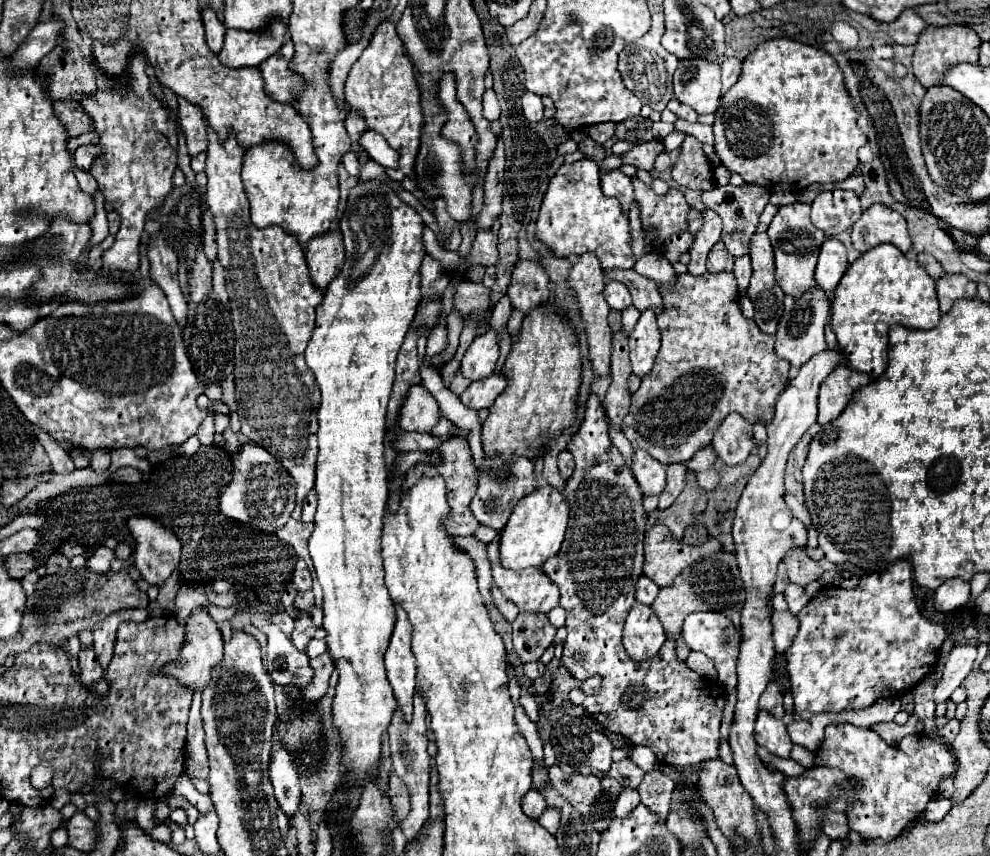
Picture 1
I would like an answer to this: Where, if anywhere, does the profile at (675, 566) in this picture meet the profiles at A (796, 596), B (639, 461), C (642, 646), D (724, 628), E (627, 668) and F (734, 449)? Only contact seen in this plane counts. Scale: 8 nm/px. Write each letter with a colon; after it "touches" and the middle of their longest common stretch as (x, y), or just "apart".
A: apart
B: apart
C: apart
D: apart
E: touches (643, 550)
F: apart

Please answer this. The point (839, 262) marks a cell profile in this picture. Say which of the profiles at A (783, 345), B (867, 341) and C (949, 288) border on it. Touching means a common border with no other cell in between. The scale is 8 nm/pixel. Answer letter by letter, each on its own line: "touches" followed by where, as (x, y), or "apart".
A: touches (823, 290)
B: touches (840, 279)
C: apart

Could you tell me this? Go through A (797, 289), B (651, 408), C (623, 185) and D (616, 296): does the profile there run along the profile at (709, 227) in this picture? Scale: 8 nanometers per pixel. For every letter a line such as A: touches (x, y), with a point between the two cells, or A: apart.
A: apart
B: touches (696, 275)
C: apart
D: apart

